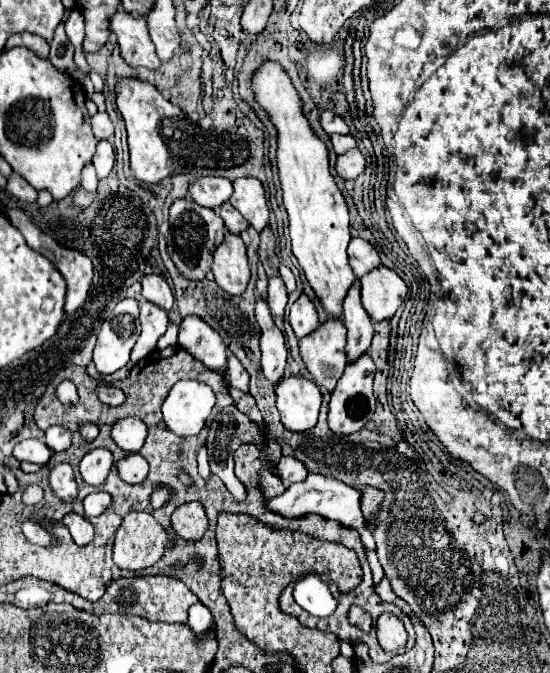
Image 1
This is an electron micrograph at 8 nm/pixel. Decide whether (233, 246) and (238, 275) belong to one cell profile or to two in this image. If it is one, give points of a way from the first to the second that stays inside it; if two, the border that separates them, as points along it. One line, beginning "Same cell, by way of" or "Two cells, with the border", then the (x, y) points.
Same cell, by way of (234, 261)

